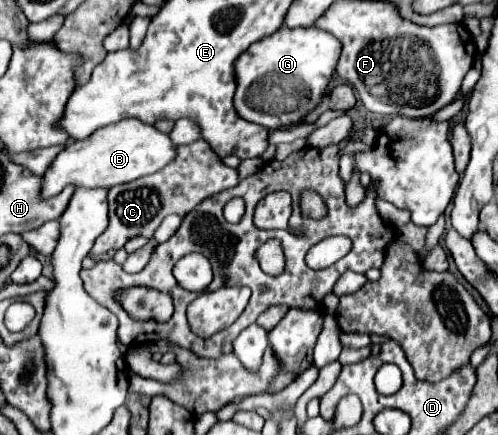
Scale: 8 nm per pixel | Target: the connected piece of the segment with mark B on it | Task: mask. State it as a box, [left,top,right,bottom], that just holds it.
[43,118,177,198]

